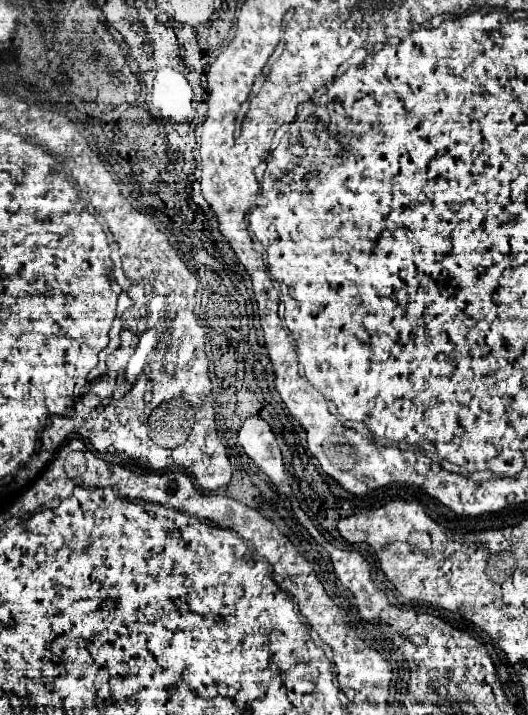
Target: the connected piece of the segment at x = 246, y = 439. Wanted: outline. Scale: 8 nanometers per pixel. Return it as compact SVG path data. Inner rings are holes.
M259 416L249 418L241 426L237 438L239 438L239 444L245 450L245 454L259 466L261 472L265 472L271 478L277 492L291 496L289 478L285 474L283 460L281 460L281 450L277 448L275 434L271 432L269 424L265 420L261 420Z

